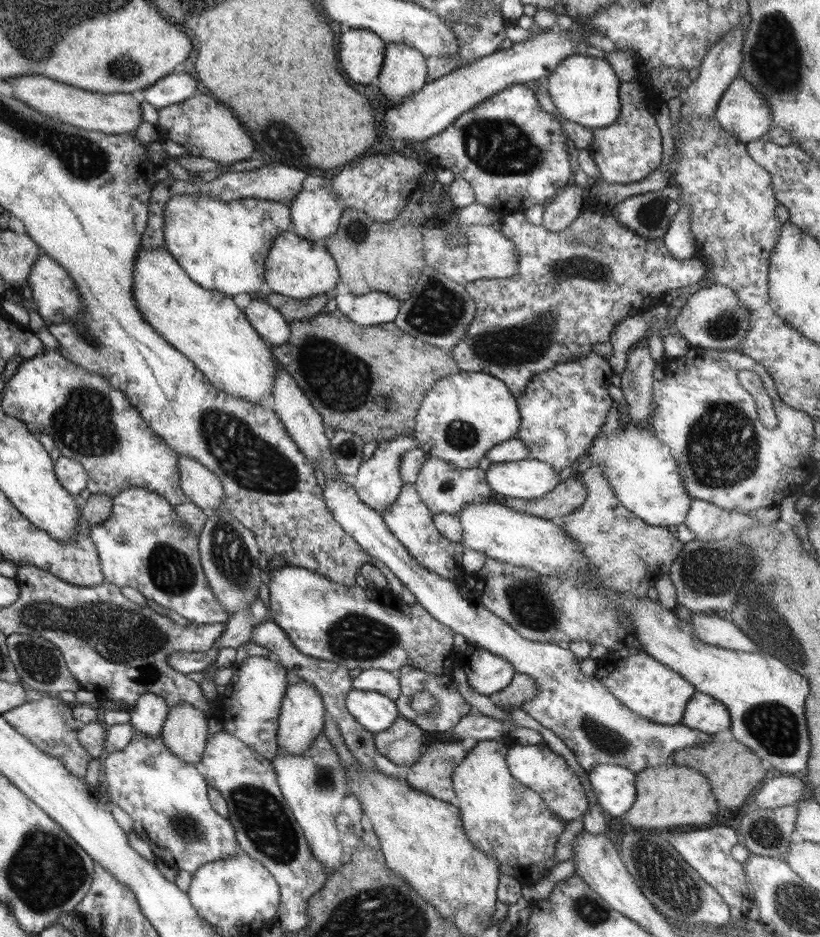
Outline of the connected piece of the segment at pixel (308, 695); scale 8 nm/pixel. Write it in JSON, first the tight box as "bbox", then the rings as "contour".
{"bbox":[277,681,325,754],"contour":[[[306,681],[288,685],[281,704],[278,728],[277,744],[289,754],[304,754],[316,737],[323,732],[325,721],[325,708],[320,693]]]}

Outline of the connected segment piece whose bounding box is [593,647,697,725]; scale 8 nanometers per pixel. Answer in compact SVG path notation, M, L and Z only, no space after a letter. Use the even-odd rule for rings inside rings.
M634 647L610 651L609 656L598 663L593 677L604 684L630 711L658 724L680 724L686 704L697 691L680 674Z

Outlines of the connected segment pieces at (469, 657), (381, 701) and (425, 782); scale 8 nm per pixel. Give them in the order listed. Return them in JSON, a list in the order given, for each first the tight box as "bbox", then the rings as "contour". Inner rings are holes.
[{"bbox":[458,642,514,697],"contour":[[[468,642],[466,651],[460,655],[458,666],[478,694],[490,697],[506,688],[513,679],[514,667],[507,660],[479,647],[476,642]]]},{"bbox":[345,689,399,733],"contour":[[[352,689],[345,700],[348,712],[373,733],[384,732],[399,717],[395,701],[379,692]]]},{"bbox":[404,741,468,806],"contour":[[[461,741],[436,742],[426,748],[416,764],[408,767],[404,780],[424,794],[457,806],[452,773],[468,751]]]}]

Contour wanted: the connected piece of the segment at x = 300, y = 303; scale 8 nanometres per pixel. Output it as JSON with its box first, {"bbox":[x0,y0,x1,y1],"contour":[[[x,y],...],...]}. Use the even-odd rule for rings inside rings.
{"bbox":[266,293,329,323],"contour":[[[271,293],[266,298],[266,302],[276,308],[291,323],[292,321],[308,321],[313,316],[325,312],[325,305],[329,299],[326,294],[296,300],[289,296]]]}

